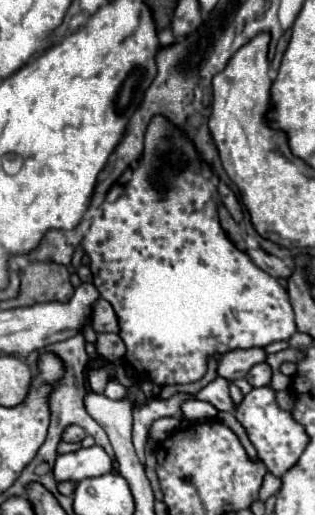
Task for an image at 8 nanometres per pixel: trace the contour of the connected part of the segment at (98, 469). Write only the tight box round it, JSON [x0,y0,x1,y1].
[53,444,113,482]

